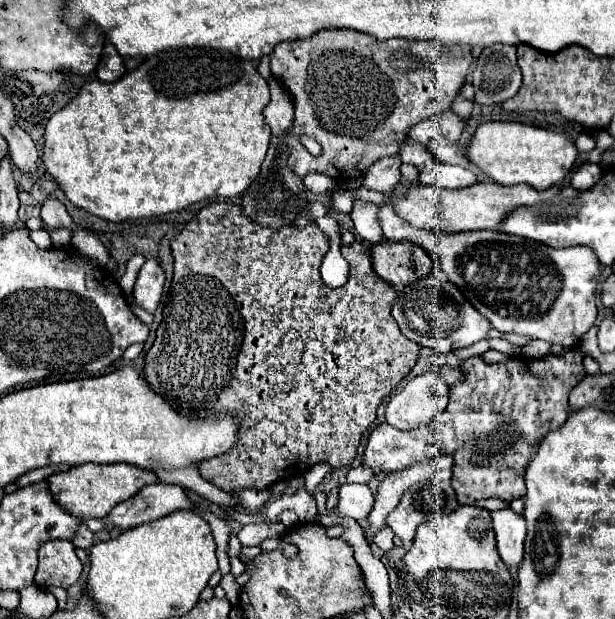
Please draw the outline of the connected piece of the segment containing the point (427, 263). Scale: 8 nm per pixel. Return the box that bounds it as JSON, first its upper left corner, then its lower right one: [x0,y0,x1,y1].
[372,240,434,286]

